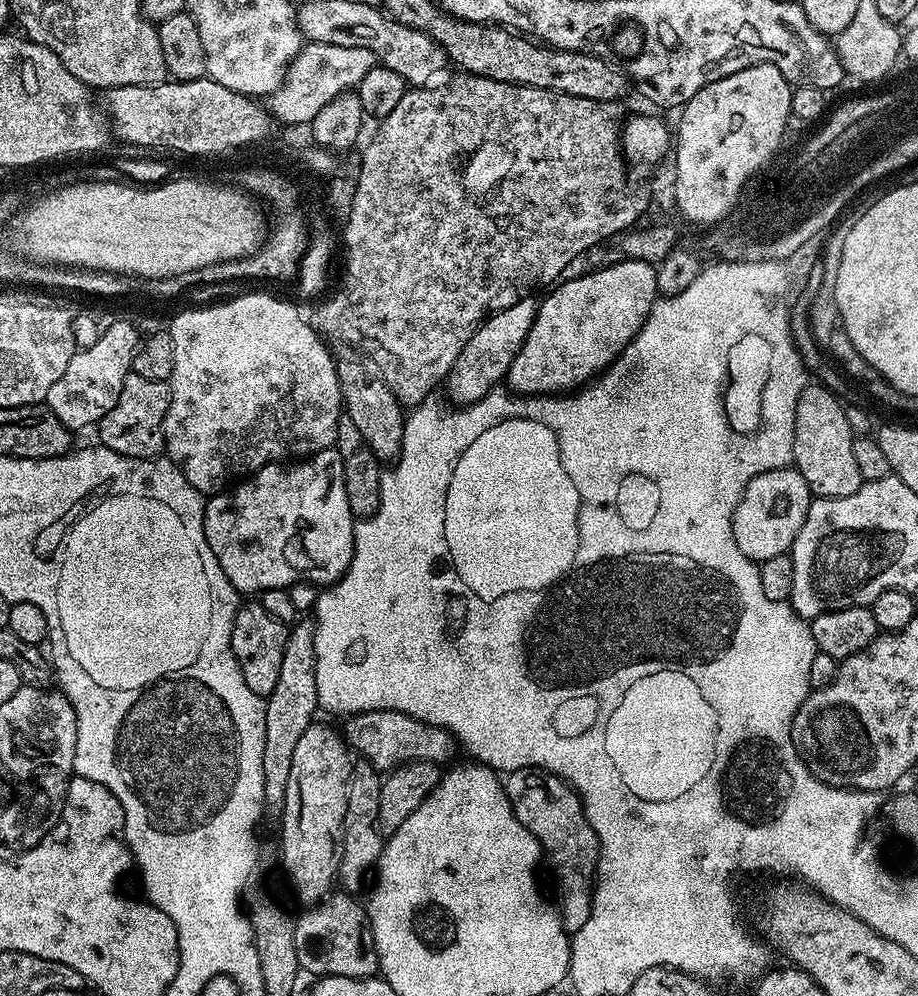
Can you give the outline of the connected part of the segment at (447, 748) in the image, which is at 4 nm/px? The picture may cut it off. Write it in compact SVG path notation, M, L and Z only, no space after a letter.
M390 710L359 712L356 716L347 717L343 723L342 735L349 749L357 757L374 765L381 774L387 774L394 768L402 767L403 764L412 764L415 760L444 766L449 763L447 760L455 754L456 748L458 749L456 737L445 728L430 726L401 712Z

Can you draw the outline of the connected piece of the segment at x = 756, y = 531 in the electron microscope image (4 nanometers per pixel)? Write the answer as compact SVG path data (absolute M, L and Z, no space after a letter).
M795 466L766 470L758 474L740 495L738 506L732 515L734 542L738 542L741 556L757 562L766 558L778 558L791 549L802 522L813 502L813 494L806 486L806 478Z

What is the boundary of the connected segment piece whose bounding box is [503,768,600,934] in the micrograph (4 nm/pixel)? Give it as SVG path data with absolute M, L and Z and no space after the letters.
M540 768L509 772L503 786L518 822L522 822L522 826L526 826L526 830L538 838L543 859L556 875L556 892L560 895L558 908L564 929L569 934L582 930L592 909L592 889L596 863L600 861L600 843L586 818L576 789L552 772L543 772Z

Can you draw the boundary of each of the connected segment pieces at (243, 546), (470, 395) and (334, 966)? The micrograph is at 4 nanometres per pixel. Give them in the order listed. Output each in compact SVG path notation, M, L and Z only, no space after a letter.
M333 446L295 462L268 464L243 482L209 495L204 505L204 529L206 542L210 542L222 574L230 578L241 594L259 594L268 588L288 589L297 580L307 580L317 586L336 584L348 572L354 554L354 517L350 502L346 502L339 450Z
M532 294L524 295L521 295L509 308L492 313L472 335L470 342L462 346L462 354L458 354L458 362L454 362L446 377L446 388L448 384L448 392L456 399L453 401L457 405L467 406L478 402L499 385L496 384L499 380L501 383L507 377L510 366L518 350L522 350L536 318L537 297L532 297Z
M336 890L319 904L305 907L304 913L295 917L294 947L301 969L308 971L309 977L345 976L367 980L377 975L380 963L372 944L368 913L365 905L356 899L355 895Z

